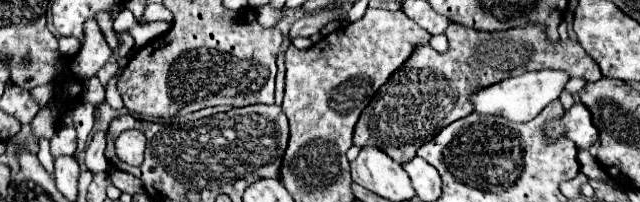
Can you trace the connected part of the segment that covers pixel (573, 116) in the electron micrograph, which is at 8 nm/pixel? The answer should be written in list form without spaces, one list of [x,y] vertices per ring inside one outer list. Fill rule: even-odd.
[[[576,102],[576,104],[566,112],[566,116],[564,116],[560,122],[550,122],[550,124],[546,126],[546,132],[548,132],[552,138],[564,134],[564,130],[566,130],[568,138],[574,140],[574,144],[576,144],[580,150],[584,150],[584,152],[588,152],[590,146],[600,140],[598,128],[596,128],[594,122],[592,122],[590,110],[588,110],[582,102]]]

